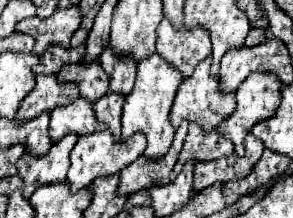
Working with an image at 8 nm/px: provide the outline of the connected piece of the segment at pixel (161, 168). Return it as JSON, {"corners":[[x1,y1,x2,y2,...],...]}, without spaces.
{"corners":[[182,122,182,126,176,130,174,142,164,158,160,160,148,160,146,156,140,156,136,162,128,164,120,172,120,188,118,194,130,196,142,188,150,188,154,184,166,184,170,182,170,172,178,160,178,154,182,150,182,142,188,132,188,122]]}

